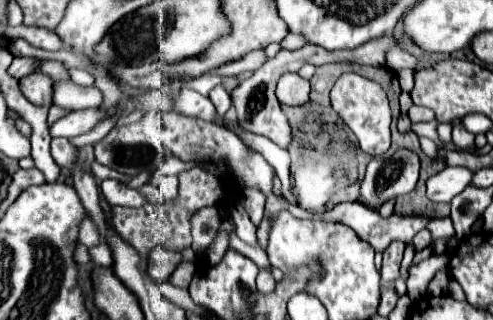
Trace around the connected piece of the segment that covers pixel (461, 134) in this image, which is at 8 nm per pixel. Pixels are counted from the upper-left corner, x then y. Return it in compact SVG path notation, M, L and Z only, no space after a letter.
M454 125L452 127L452 141L458 145L458 147L472 147L474 145L474 133L466 131L464 125Z

